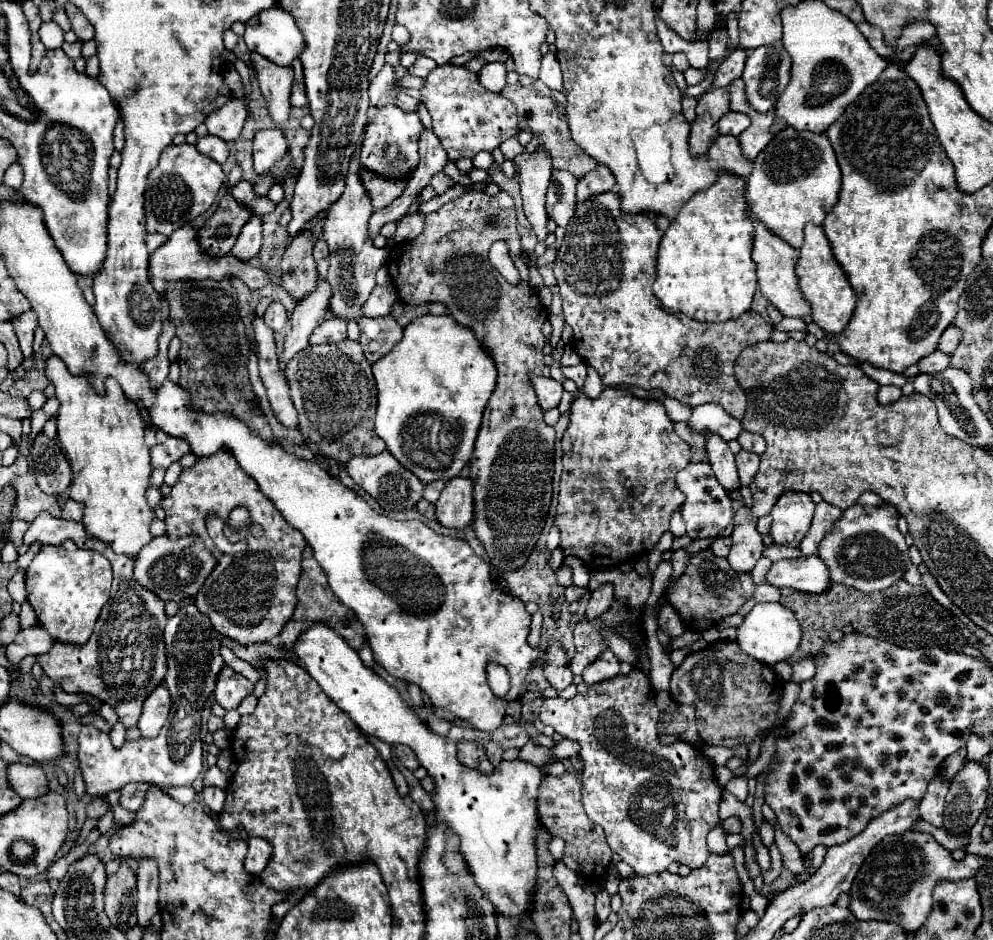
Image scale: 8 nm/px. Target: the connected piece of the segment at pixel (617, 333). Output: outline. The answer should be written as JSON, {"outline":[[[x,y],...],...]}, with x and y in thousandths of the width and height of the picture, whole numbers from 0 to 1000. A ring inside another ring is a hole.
{"outline":[[[606,205],[580,218],[578,231],[570,241],[570,252],[560,271],[558,293],[566,316],[566,337],[578,352],[578,373],[600,393],[608,412],[640,410],[651,416],[665,414],[671,422],[683,424],[691,433],[723,429],[739,446],[747,446],[751,437],[751,418],[739,401],[739,386],[753,367],[773,363],[777,346],[759,331],[733,341],[733,346],[705,344],[687,335],[671,333],[657,312],[657,301],[661,297],[661,267],[667,250],[653,229],[628,229],[622,218],[624,210],[618,205]]]}

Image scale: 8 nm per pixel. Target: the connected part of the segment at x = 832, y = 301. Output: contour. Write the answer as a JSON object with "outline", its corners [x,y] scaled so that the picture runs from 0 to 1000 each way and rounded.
{"outline":[[[814,237],[812,239],[812,254],[806,265],[806,276],[802,280],[802,295],[804,295],[804,305],[810,312],[810,318],[816,322],[816,335],[818,341],[832,354],[844,356],[848,350],[854,346],[860,327],[862,327],[862,312],[858,310],[850,288],[838,273],[836,259],[828,246],[826,239]]]}

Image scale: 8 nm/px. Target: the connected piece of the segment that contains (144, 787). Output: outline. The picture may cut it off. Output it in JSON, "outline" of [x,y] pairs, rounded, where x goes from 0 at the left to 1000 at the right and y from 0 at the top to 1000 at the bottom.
{"outline":[[[131,833],[131,835],[125,835],[121,839],[121,856],[127,863],[137,865],[143,859],[151,837],[157,837],[157,835],[149,835],[149,833]]]}

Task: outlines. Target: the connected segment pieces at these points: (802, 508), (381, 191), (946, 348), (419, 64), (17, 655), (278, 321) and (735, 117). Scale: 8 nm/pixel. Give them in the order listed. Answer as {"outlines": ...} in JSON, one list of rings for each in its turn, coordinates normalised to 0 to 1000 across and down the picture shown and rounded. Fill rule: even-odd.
{"outlines":[[[[792,522],[792,527],[785,527],[785,531],[775,544],[779,552],[775,561],[777,576],[781,580],[804,582],[816,563],[820,541],[822,537],[818,535],[814,524]]],[[[363,180],[363,190],[367,195],[367,201],[371,203],[377,224],[391,220],[391,216],[401,212],[409,199],[409,190],[385,190],[383,186],[377,186],[369,180]]],[[[957,346],[957,348],[951,352],[951,356],[949,356],[947,365],[945,365],[945,371],[947,371],[949,376],[959,376],[959,373],[967,367],[967,363],[969,363],[969,352],[967,352],[963,346]]],[[[421,61],[421,63],[417,65],[417,69],[411,73],[411,78],[419,80],[419,82],[429,82],[437,71],[439,71],[439,67],[435,67],[435,63],[431,63],[431,61]]],[[[38,665],[24,669],[16,676],[16,680],[6,688],[6,697],[10,703],[10,716],[12,716],[12,724],[20,724],[20,705],[24,699],[28,697],[36,697],[36,695],[46,695],[50,693],[50,688],[54,686],[52,678]]],[[[272,322],[268,333],[266,333],[266,341],[268,346],[274,350],[274,352],[282,352],[288,341],[290,341],[290,335],[288,335],[288,329],[284,322]]],[[[733,118],[733,120],[723,129],[725,141],[729,141],[729,144],[739,144],[739,146],[743,146],[749,137],[753,137],[753,133],[755,133],[755,124],[749,122],[749,120],[741,120],[741,118]]]]}

